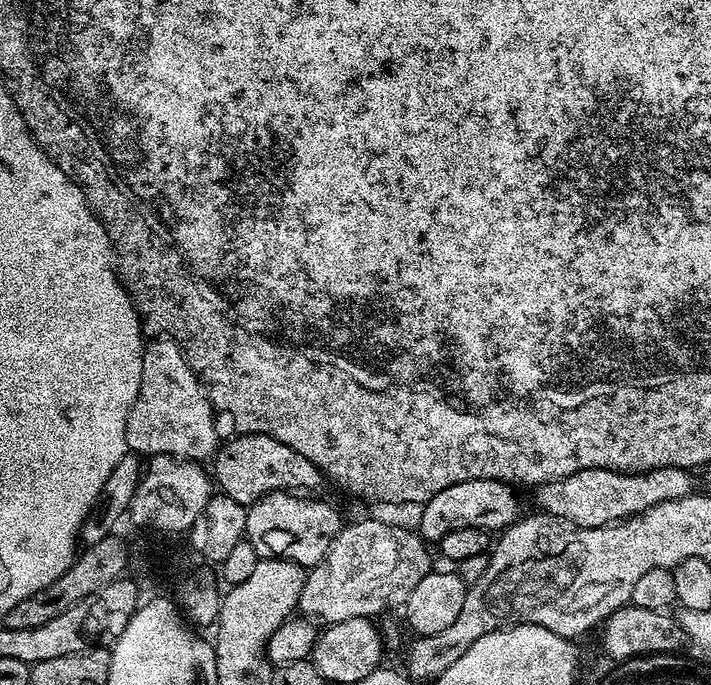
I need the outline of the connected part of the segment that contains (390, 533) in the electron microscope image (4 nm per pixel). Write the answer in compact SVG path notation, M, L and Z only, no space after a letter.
M380 520L345 523L330 544L330 550L326 550L326 558L307 569L298 605L299 615L313 622L324 620L325 625L330 625L346 618L376 618L379 612L399 609L406 598L410 598L414 586L418 586L418 582L422 582L422 578L426 578L426 574L434 568L432 556L428 553L429 545L415 531L412 532L407 532L396 524L383 524Z

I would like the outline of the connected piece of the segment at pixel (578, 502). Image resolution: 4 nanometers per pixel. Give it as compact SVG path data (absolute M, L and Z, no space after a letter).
M605 468L578 470L557 480L535 485L541 513L574 528L601 528L629 520L667 500L693 495L693 473L686 468L652 468L648 472L615 472Z

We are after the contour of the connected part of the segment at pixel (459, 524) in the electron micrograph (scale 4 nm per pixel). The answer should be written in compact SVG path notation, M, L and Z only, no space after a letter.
M471 480L446 486L446 490L434 494L419 509L420 528L418 532L425 541L439 542L450 534L450 530L483 528L485 530L503 530L521 519L520 500L515 496L513 485L502 480Z

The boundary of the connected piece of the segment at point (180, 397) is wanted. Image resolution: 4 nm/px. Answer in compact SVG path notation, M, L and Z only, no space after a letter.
M152 338L145 343L142 358L142 386L138 386L138 398L134 398L134 406L130 410L126 442L129 453L139 454L144 458L153 456L175 456L177 460L208 462L216 455L216 419L212 403L204 392L204 385L188 365L184 357L184 349L171 338Z

